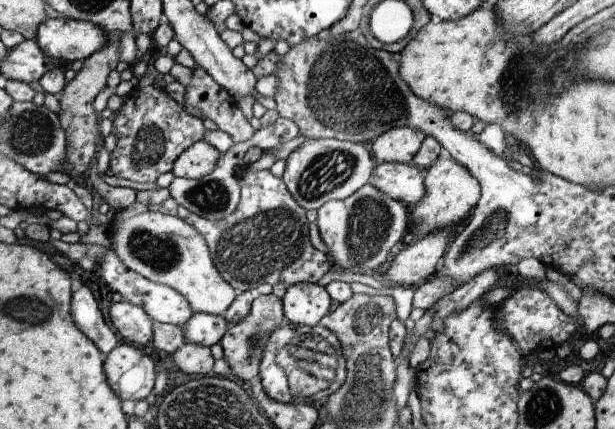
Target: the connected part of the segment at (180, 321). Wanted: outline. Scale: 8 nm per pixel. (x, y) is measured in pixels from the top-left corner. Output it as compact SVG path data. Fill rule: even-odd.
M114 249L108 250L100 259L102 278L114 292L120 293L126 302L142 307L154 320L163 324L186 325L194 315L191 303L172 286L159 284L142 277L139 273L129 270Z

